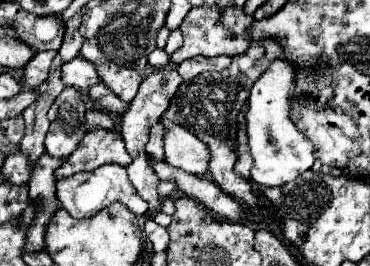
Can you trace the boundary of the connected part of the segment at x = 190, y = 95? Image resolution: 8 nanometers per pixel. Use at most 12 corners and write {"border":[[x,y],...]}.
{"border":[[251,42],[221,72],[183,82],[167,114],[201,138],[211,178],[247,210],[261,210],[237,174],[237,128],[249,90],[281,56]]}

